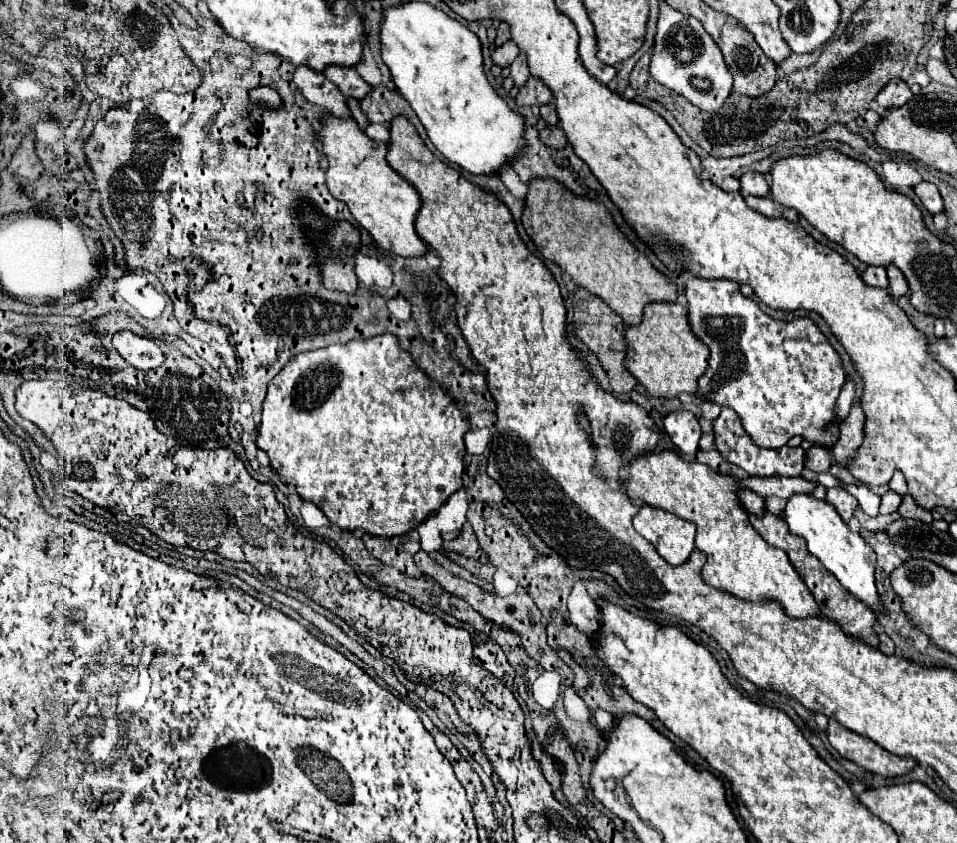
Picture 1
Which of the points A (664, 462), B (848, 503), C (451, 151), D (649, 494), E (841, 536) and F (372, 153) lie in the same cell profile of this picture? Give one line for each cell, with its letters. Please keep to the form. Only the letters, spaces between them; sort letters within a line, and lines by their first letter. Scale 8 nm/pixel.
A D
B
C
E
F

